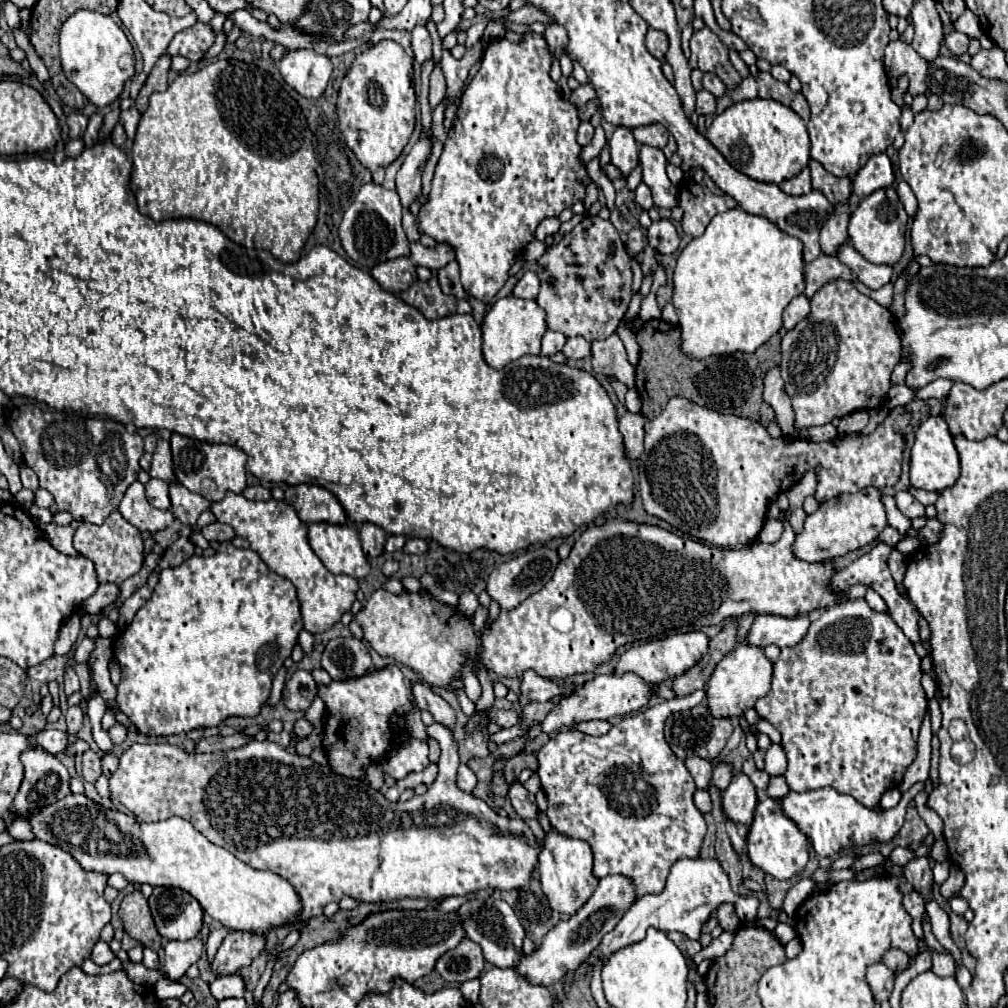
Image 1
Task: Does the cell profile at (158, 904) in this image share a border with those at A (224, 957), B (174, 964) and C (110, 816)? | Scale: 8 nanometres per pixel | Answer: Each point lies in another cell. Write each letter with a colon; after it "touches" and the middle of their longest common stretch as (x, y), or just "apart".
A: apart
B: touches (182, 940)
C: touches (184, 891)

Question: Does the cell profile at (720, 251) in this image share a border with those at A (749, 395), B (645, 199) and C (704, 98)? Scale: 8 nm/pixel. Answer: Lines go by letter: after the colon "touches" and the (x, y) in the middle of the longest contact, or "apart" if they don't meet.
A: touches (718, 355)
B: apart
C: apart

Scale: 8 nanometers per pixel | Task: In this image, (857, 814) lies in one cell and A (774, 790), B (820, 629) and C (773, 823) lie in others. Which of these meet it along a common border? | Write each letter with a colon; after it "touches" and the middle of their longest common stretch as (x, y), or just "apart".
A: touches (784, 796)
B: touches (836, 791)
C: touches (794, 823)

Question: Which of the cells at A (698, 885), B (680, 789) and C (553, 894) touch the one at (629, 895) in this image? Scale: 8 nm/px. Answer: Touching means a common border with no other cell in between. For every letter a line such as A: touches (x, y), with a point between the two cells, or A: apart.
A: touches (611, 929)
B: touches (623, 875)
C: touches (585, 901)

